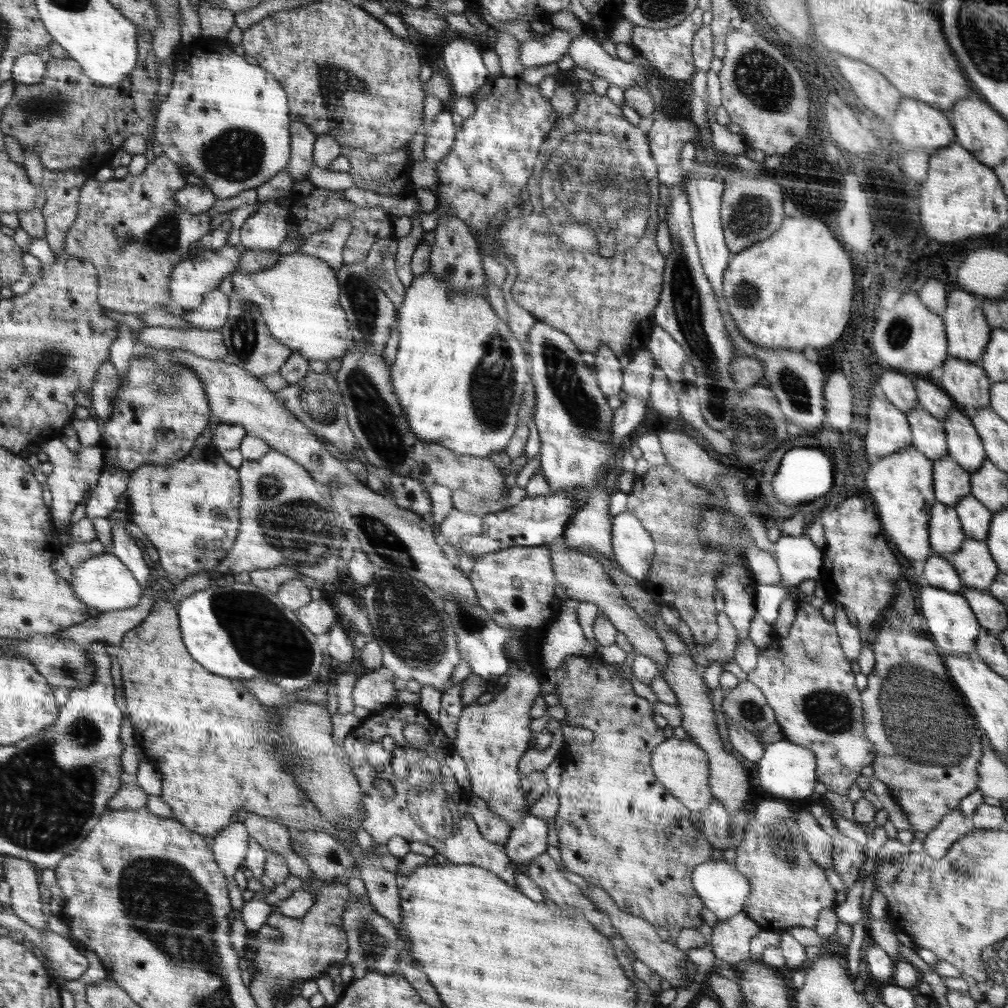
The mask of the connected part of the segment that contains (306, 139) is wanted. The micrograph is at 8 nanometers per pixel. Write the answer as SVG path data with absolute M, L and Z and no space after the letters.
M295 120L292 128L293 133L293 156L289 160L287 170L294 181L304 180L309 175L313 165L313 146L316 134L311 131L309 126L303 122Z

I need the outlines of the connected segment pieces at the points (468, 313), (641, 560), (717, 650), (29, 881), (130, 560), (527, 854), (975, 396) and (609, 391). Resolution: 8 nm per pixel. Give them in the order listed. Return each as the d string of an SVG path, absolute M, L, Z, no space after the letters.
M429 270L413 278L411 285L406 289L402 306L397 311L399 313L396 324L400 340L396 360L391 364L391 381L394 385L396 402L400 404L406 424L412 430L412 434L418 438L418 442L426 446L436 444L436 446L447 448L453 452L454 456L489 457L494 452L505 450L517 428L518 410L522 404L524 386L531 380L528 353L522 349L520 342L510 331L509 323L498 317L488 299L485 299L478 291L466 291L465 293L451 291L446 281L437 279Z
M625 511L612 519L613 560L643 586L652 558L654 541L637 516Z
M721 607L717 613L718 634L713 643L707 644L705 656L719 662L721 666L728 664L735 657L735 646L737 645L737 630L732 626L730 619Z
M3 855L5 864L4 881L10 885L11 911L16 913L27 925L43 931L46 928L46 918L40 906L40 892L36 890L38 874L32 868L32 863L21 858Z
M114 523L112 531L111 553L130 569L140 586L147 588L152 582L151 563L148 558L138 549L135 540L130 536L130 532L124 529L122 524Z
M527 814L518 827L510 831L503 844L505 853L517 868L524 868L549 846L548 823Z
M948 357L942 365L942 379L937 383L950 398L964 409L990 408L992 382L982 364Z
M598 347L598 350L595 352L594 374L604 396L616 396L621 392L623 368L620 367L618 357L611 348Z

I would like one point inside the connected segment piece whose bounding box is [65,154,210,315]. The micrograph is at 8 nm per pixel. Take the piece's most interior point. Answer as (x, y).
(131, 228)

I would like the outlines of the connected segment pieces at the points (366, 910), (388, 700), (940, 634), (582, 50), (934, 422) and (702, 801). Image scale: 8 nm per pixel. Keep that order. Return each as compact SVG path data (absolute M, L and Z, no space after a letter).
M350 895L346 910L342 914L341 927L345 930L347 935L347 960L354 964L361 962L366 964L367 972L376 971L379 973L392 973L396 956L402 950L401 940L399 939L397 928L386 920L384 916L374 912L370 906L369 896L364 895L364 898L354 898Z
M384 667L359 678L351 694L354 704L367 708L371 713L396 705L399 685L392 678L393 672Z
M926 584L926 588L922 588L920 594L916 594L916 598L919 612L926 618L927 635L933 639L937 651L943 658L952 653L965 654L965 652L975 651L981 626L964 596L958 592L948 592Z
M586 33L573 38L572 46L568 47L567 53L575 66L589 70L624 90L632 85L649 84L639 64L613 58L602 49L600 43Z
M921 406L910 409L905 415L910 424L912 446L932 461L948 455L946 432L942 420L931 416Z
M666 738L653 751L651 765L657 779L664 784L682 804L691 811L700 811L712 804L713 792L709 785L708 753L702 750L693 740Z

